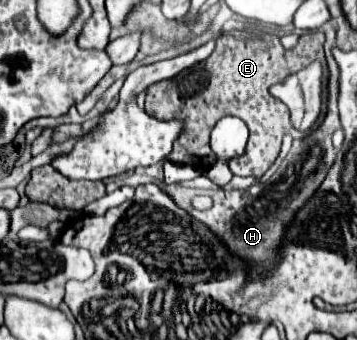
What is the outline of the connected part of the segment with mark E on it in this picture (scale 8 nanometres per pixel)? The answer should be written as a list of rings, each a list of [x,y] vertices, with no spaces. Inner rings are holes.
[[[253,31],[253,33],[257,35],[257,39],[247,39],[247,41],[235,39],[231,35],[217,37],[215,51],[205,61],[189,67],[187,71],[181,71],[175,79],[153,83],[147,89],[145,111],[151,117],[161,121],[171,121],[171,119],[183,121],[183,129],[173,143],[171,155],[167,155],[165,161],[183,163],[199,169],[207,169],[209,165],[213,165],[215,155],[209,147],[209,133],[215,127],[215,123],[225,115],[235,115],[243,119],[249,127],[249,143],[247,143],[245,155],[233,159],[229,165],[231,173],[239,177],[249,177],[249,175],[261,177],[279,155],[283,135],[285,133],[291,133],[293,137],[301,135],[295,129],[301,131],[303,93],[297,81],[297,75],[291,75],[291,73],[301,71],[303,67],[307,67],[317,59],[325,61],[323,57],[325,35],[321,31],[305,33],[299,37],[297,47],[287,51],[279,43],[277,35],[269,35],[261,31]],[[289,111],[291,111],[291,121],[289,121]],[[195,157],[201,157],[201,159],[195,159]]]

